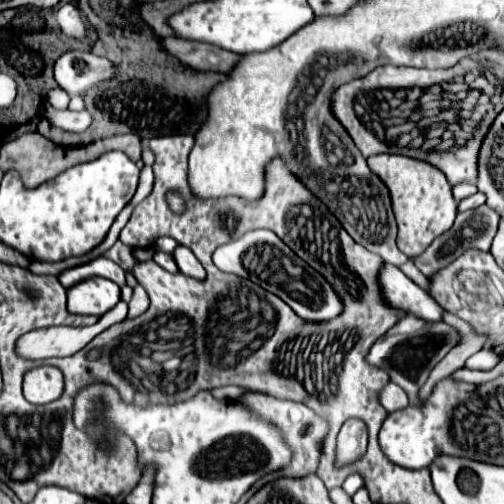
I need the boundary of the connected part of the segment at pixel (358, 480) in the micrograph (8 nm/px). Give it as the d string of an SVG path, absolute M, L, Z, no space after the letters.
M358 474L348 476L348 478L344 480L344 484L342 484L342 490L344 490L348 496L352 496L358 488L362 488L362 476L358 476Z

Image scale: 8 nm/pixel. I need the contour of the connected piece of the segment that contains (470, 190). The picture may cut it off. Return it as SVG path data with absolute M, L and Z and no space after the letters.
M462 182L462 184L452 186L452 192L454 192L454 198L460 202L462 198L474 194L474 192L476 192L476 186L474 186L474 184L468 184L468 182Z

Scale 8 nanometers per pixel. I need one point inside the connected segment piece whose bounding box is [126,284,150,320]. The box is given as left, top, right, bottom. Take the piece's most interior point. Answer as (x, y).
(139, 303)

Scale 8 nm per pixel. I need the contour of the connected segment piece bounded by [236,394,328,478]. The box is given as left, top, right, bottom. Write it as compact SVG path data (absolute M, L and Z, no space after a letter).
M246 394L246 396L240 396L236 398L238 404L242 404L244 408L248 410L254 410L256 414L260 414L262 418L270 420L284 436L290 452L292 454L292 462L282 468L278 476L306 476L310 472L316 472L318 468L318 460L320 460L320 448L322 448L322 440L324 440L324 434L328 430L328 424L318 418L316 412L310 412L310 408L306 408L304 404L298 404L298 402L290 402L290 400L276 400L276 398L270 398L270 396L262 396L262 394Z

